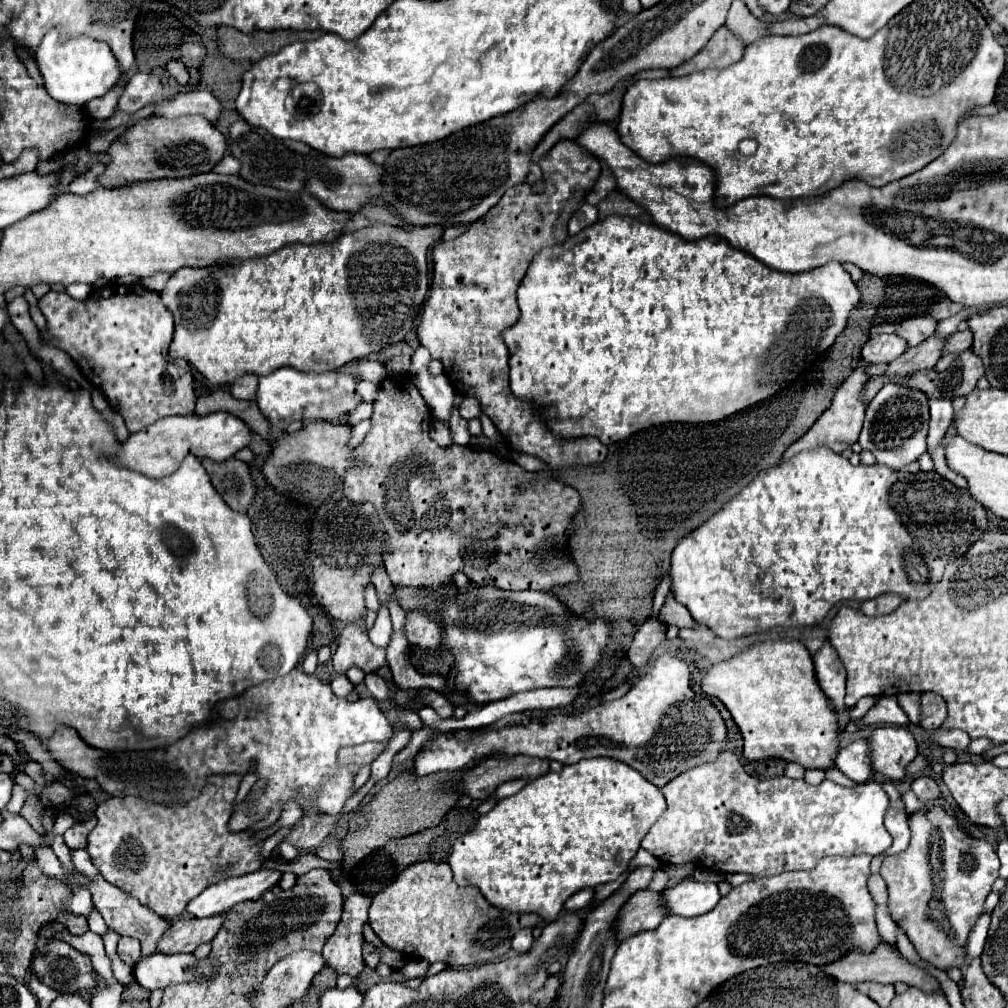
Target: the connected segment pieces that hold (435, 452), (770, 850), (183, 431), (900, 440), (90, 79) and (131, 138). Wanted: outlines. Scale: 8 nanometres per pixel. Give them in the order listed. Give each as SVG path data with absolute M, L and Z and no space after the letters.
M392 375L388 377L378 393L378 399L374 401L374 413L372 413L372 429L366 435L364 443L358 447L358 461L364 461L362 467L354 467L346 473L344 477L344 495L352 501L368 501L374 503L374 507L378 509L380 517L382 517L382 525L384 531L388 535L388 545L392 553L384 555L384 567L388 571L388 577L394 585L400 587L426 587L430 591L434 589L444 589L444 585L448 581L452 581L452 575L462 571L474 585L494 585L498 589L510 589L510 591L526 591L526 589L536 589L536 591L552 591L554 587L562 587L568 583L578 581L578 567L572 561L570 555L570 545L568 545L568 531L574 527L574 517L576 511L580 509L580 495L574 487L552 479L546 471L536 471L536 473L528 473L524 471L520 465L512 463L512 461L504 461L494 453L488 451L478 451L478 449L470 449L470 447L440 447L436 441L430 439L428 431L430 431L430 409L426 405L426 401L422 399L422 395L418 393L418 389L414 387L412 379L408 375Z
M722 751L718 761L698 765L666 783L662 787L668 803L666 813L642 839L642 849L650 851L662 863L692 863L700 869L712 869L722 875L746 873L752 877L778 875L786 871L814 869L822 857L852 857L852 855L880 855L892 845L892 835L884 827L884 817L890 807L886 791L874 783L860 783L842 787L834 781L820 785L806 785L802 779L766 779L758 781L748 775L732 751Z
M210 413L210 415L174 415L158 419L146 429L132 433L126 443L120 447L118 465L140 471L148 477L166 477L172 475L186 455L208 457L216 463L222 463L236 455L236 451L244 449L252 441L252 429L240 421L238 417L230 417L230 413Z
M886 383L866 409L864 427L858 439L860 447L872 451L876 461L890 469L902 469L904 465L916 461L926 451L926 435L930 419L926 401L928 401L926 395L918 389Z
M50 31L38 51L36 51L36 63L44 77L44 87L52 95L52 99L66 103L66 105L78 105L84 107L88 101L96 97L104 97L122 77L122 67L118 59L114 57L112 49L106 43L94 41L90 37L80 39L68 39L60 43L58 31Z
M186 115L186 117L176 117L176 119L166 119L166 117L148 117L138 121L134 127L130 127L124 135L120 135L108 149L112 155L110 165L106 167L104 175L98 179L102 187L122 187L122 185L132 185L138 181L154 181L154 179L166 179L166 177L192 177L198 173L208 173L212 171L220 159L228 151L228 141L226 137L210 125L202 115Z

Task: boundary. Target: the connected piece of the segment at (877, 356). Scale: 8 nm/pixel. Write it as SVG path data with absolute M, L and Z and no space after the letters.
M876 335L862 347L864 363L892 363L906 351L906 341L898 335Z

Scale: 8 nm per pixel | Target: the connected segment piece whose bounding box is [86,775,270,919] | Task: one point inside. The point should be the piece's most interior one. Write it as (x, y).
(186, 848)

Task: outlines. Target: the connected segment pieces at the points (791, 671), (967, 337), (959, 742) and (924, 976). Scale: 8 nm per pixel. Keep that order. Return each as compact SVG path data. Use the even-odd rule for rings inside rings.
M778 639L768 643L756 643L740 655L716 663L708 669L702 679L702 691L718 697L732 713L740 733L744 737L744 757L748 761L768 761L782 759L802 765L804 769L830 769L838 755L840 735L838 735L838 715L824 697L818 681L814 679L814 663L808 649L794 639Z
M966 329L962 333L952 333L946 343L944 343L944 349L942 349L942 357L948 355L948 353L962 353L966 349L970 349L972 345L972 333Z
M936 729L932 733L932 739L934 743L938 743L940 747L950 747L950 749L960 749L960 751L966 751L968 745L970 745L970 737L960 731L960 729L954 729L954 731L946 731L946 729Z
M880 943L872 953L862 953L862 951L856 951L852 949L850 953L846 953L844 957L840 957L838 961L834 963L828 963L822 967L824 973L828 973L830 977L834 977L836 981L842 981L842 983L862 983L862 981L876 981L876 983L906 983L906 985L912 985L912 987L918 987L926 993L942 993L940 989L940 983L928 975L926 969L914 965L914 963L908 963L894 945L890 943Z

